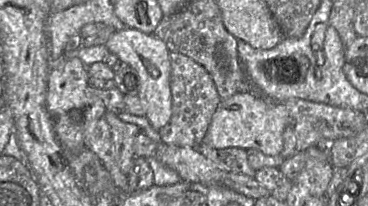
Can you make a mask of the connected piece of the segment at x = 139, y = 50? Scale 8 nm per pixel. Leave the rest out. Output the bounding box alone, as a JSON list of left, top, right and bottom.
[105,28,171,130]

